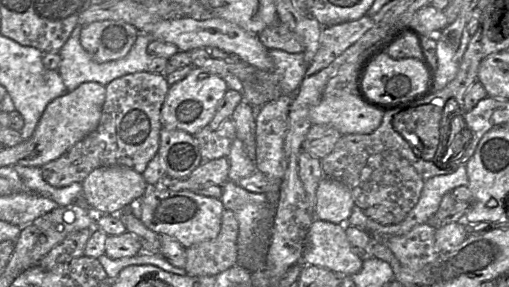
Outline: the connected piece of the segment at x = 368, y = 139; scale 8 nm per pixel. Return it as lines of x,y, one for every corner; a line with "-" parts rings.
392,109
384,113
379,127
372,133
342,135
335,144
331,153
320,159
324,177
338,180
350,188
355,188
359,185
360,172
366,164
367,159
370,156
385,150
395,151
399,153
403,158
408,160
424,181
437,175
440,176
451,174
460,166
457,164
457,162
453,162
452,160
448,163
446,163
446,161
441,163
434,163
432,161
425,161
418,157
410,148
406,140
392,127
393,117
397,114
398,111
399,109

